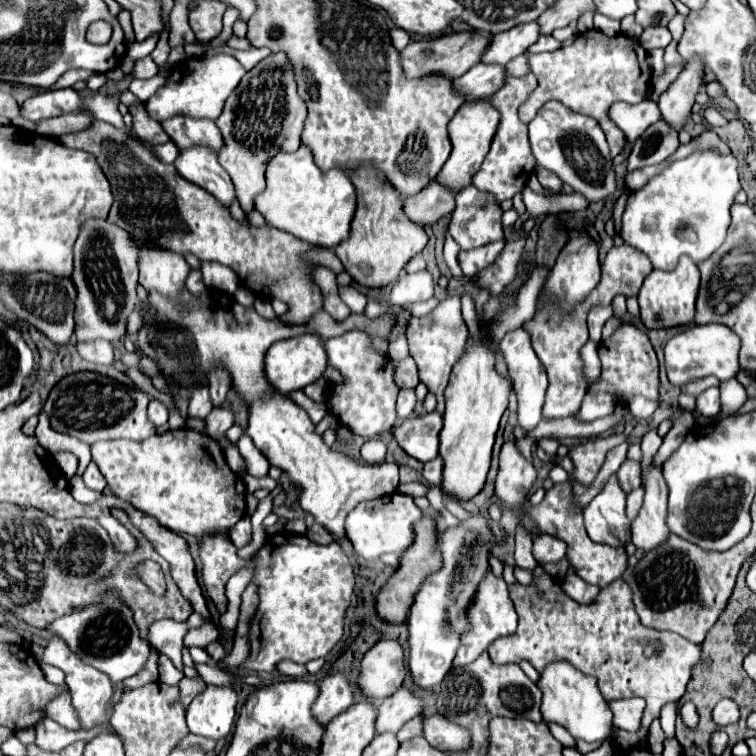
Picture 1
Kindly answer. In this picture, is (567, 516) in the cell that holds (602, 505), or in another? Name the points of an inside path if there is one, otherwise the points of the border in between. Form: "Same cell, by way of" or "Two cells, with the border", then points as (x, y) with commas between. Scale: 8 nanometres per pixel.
Two cells, with the border (582, 511), (586, 531), (588, 532), (588, 535), (596, 543), (611, 545), (615, 548), (625, 547)

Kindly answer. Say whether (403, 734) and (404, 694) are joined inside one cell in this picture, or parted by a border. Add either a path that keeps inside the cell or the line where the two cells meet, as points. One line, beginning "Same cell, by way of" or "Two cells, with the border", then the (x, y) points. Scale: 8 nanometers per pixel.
Two cells, with the border (397, 734), (398, 731), (408, 721), (410, 721), (410, 719), (413, 719), (418, 715), (423, 715)

